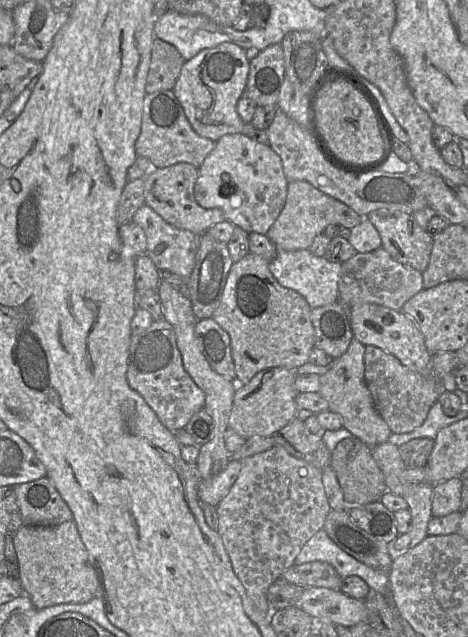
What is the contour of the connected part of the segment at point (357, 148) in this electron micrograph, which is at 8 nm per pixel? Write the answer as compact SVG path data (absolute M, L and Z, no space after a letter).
M336 80L320 91L316 101L316 116L321 139L341 162L368 166L383 158L385 149L372 108L346 81Z

